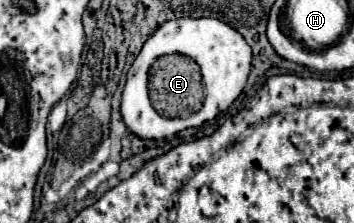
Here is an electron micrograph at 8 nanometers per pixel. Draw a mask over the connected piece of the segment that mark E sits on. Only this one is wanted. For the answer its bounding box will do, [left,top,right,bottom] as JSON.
[120,17,252,139]

